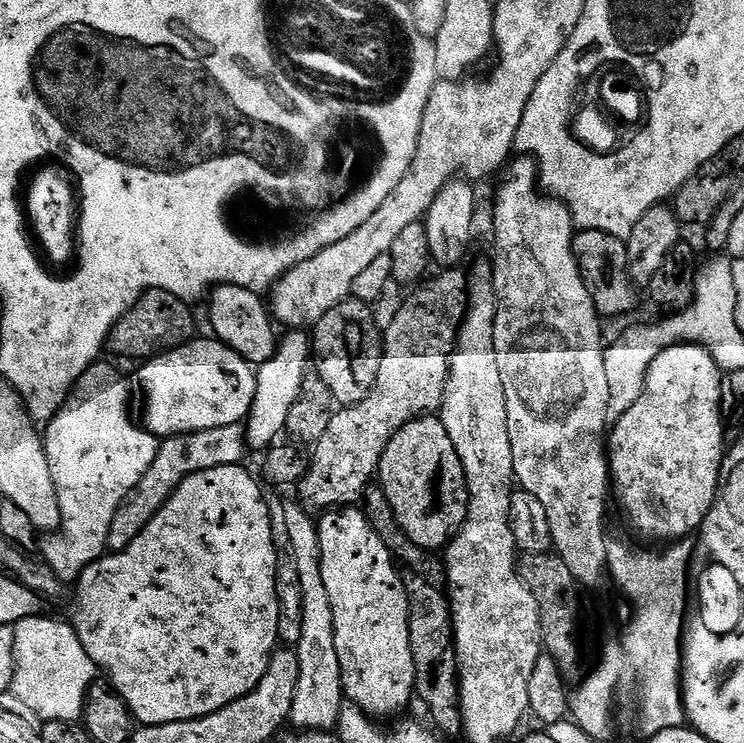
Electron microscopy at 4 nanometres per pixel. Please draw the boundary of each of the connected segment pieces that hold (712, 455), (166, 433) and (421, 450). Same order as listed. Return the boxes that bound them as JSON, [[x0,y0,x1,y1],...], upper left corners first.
[[606,344,726,542],[140,338,256,438],[379,415,468,550]]

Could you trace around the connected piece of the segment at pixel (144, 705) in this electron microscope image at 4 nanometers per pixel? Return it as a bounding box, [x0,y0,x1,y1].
[70,464,280,725]

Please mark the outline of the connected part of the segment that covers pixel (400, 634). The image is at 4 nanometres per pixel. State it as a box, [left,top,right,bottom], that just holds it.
[319,507,416,718]

